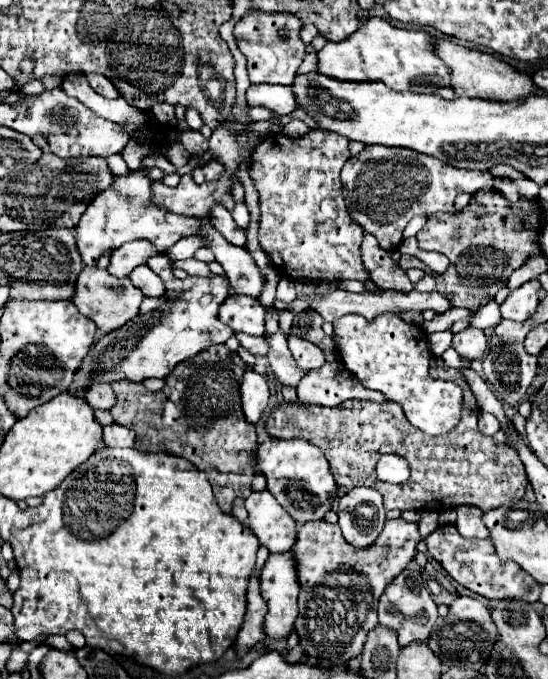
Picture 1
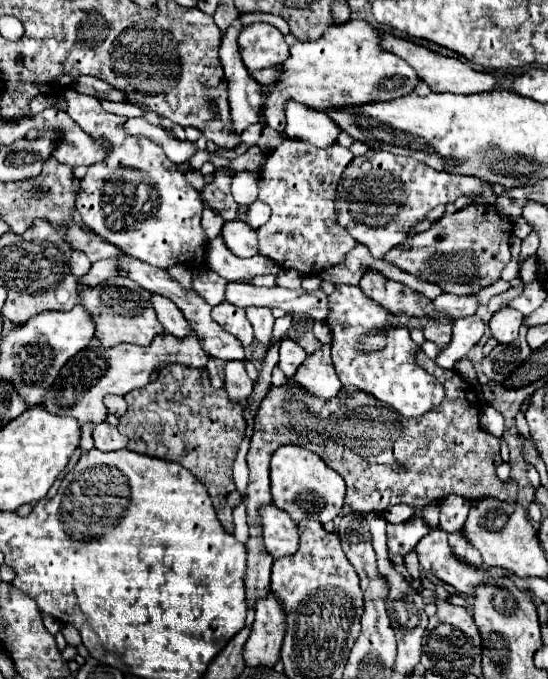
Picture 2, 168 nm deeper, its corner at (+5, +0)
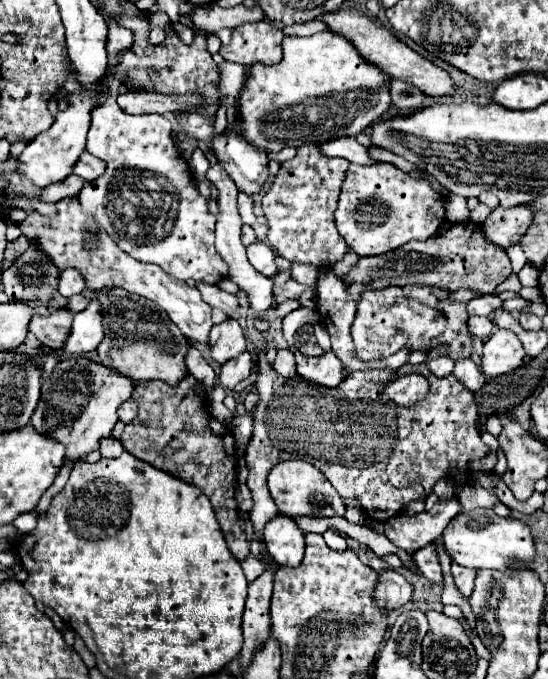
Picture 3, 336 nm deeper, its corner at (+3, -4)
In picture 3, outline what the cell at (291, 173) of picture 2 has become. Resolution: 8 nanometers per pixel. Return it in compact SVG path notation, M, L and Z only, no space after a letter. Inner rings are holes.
M305 144L293 160L281 164L275 182L263 198L263 212L269 220L269 244L289 262L305 262L317 268L331 268L349 250L333 220L341 184L349 168L347 160L321 156L315 144Z

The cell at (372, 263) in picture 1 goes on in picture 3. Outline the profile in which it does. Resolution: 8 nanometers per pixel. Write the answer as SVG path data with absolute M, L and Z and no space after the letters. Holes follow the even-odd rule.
M411 284L411 286L401 286L401 288L381 288L381 290L369 290L365 292L359 302L357 302L357 316L353 320L351 336L355 342L357 356L361 360L379 360L395 354L399 348L411 348L413 350L423 350L429 352L437 346L447 346L447 356L451 360L459 358L469 358L473 352L471 346L471 336L467 332L467 320L469 314L465 312L465 302L451 302L449 300L449 290L447 288L435 288L435 286L423 286L423 284Z

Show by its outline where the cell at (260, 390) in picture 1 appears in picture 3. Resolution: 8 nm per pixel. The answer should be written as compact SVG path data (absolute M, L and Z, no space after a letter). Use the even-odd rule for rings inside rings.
M243 352L241 356L225 362L221 366L221 372L219 372L219 382L223 388L231 390L233 386L237 386L241 380L245 380L249 374L251 374L251 354L249 352Z

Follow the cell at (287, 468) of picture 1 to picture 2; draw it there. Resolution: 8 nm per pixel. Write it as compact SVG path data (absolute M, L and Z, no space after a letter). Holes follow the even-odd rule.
M285 444L283 448L277 448L271 458L271 496L273 504L285 510L295 522L301 522L303 518L329 522L333 520L341 506L343 506L343 478L331 470L321 456L315 452L297 446L297 444Z

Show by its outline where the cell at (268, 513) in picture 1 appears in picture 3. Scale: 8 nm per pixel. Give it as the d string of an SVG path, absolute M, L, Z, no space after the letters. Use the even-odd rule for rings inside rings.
M275 516L263 532L269 554L279 566L297 566L303 560L305 538L299 526L289 516Z

